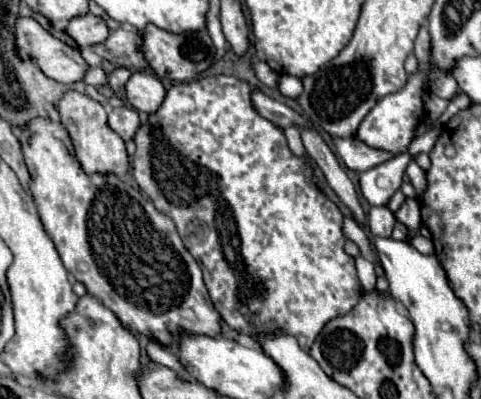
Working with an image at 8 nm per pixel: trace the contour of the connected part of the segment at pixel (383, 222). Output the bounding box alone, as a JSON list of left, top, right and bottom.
[367,206,395,236]

